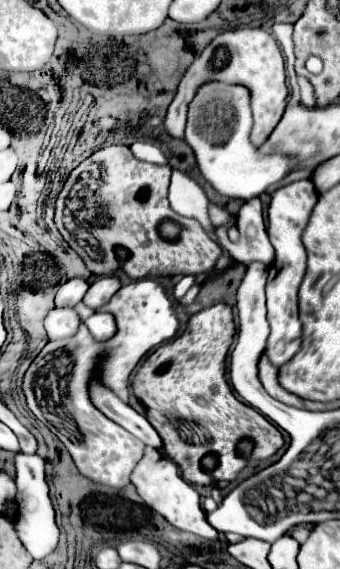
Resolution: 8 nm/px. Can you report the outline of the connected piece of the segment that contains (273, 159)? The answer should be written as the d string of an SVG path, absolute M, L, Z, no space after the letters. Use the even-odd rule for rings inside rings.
M206 82L196 90L194 100L188 110L186 124L186 142L196 154L202 176L228 198L258 198L272 184L280 182L288 174L292 174L300 158L286 154L270 154L264 156L250 142L252 128L252 110L250 110L250 90L242 84L226 84L226 82Z

